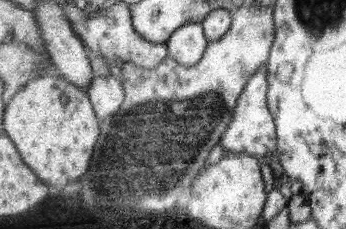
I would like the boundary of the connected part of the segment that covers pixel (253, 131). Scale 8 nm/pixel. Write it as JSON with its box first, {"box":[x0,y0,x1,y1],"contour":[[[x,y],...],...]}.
{"box":[222,64,277,156],"contour":[[[263,64],[258,72],[247,81],[246,88],[243,89],[242,95],[238,98],[238,105],[234,111],[234,118],[229,124],[229,128],[222,135],[223,154],[227,153],[244,153],[247,155],[264,156],[270,155],[273,150],[277,149],[277,124],[271,114],[269,107],[269,71]]]}

